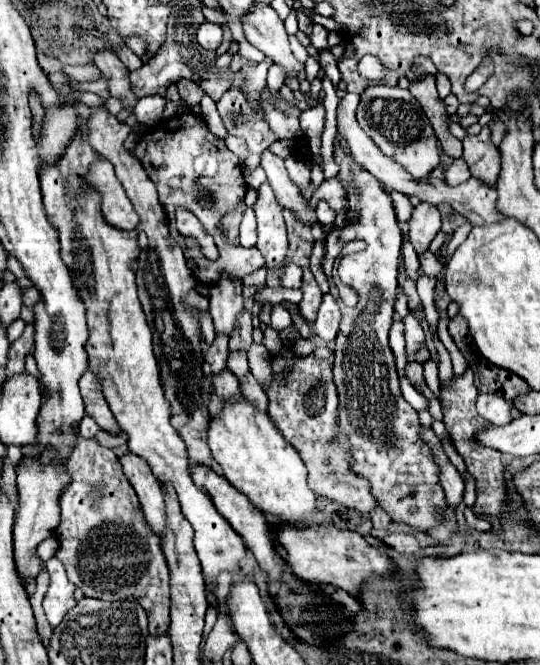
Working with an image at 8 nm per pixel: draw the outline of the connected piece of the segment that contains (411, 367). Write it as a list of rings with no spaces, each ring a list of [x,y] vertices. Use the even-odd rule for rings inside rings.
[[[411,361],[407,363],[407,377],[411,383],[423,383],[423,365],[417,363],[417,361]]]

